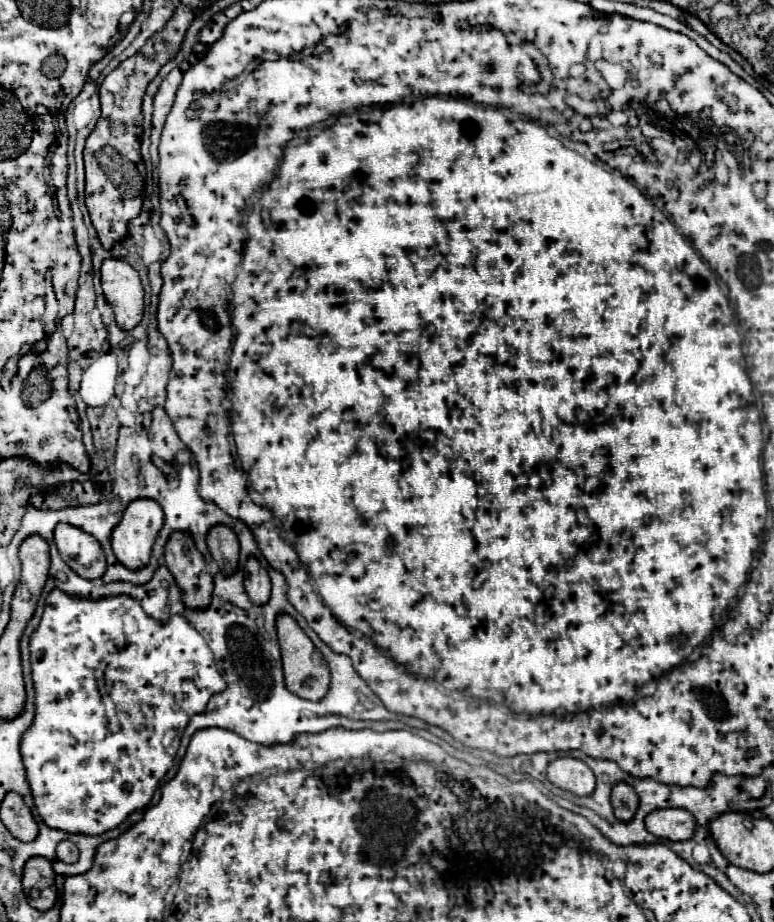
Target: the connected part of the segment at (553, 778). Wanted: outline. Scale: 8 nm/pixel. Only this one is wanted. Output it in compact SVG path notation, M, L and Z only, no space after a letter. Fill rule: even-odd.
M557 758L547 768L547 778L561 790L569 790L577 796L591 796L595 788L595 776L591 768L575 758Z

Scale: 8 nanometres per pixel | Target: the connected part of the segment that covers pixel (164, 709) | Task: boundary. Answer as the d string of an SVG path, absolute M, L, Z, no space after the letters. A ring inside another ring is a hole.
M53 590L47 596L41 624L33 632L29 646L31 646L31 666L33 666L33 682L35 682L35 712L37 714L35 714L31 728L25 732L25 736L21 740L21 756L23 756L25 770L27 770L27 780L29 780L29 786L33 792L35 808L49 828L57 828L57 830L65 830L65 832L79 832L79 834L103 834L107 830L113 830L119 824L123 824L131 812L143 810L151 802L151 796L153 796L157 784L167 774L167 770L173 766L173 758L179 748L181 734L187 728L191 716L205 712L209 698L223 690L221 686L225 684L225 680L221 678L221 674L215 666L215 660L213 660L213 654L211 654L207 642L195 628L189 626L189 622L183 616L171 616L167 624L159 624L143 612L141 604L135 598L129 598L129 596L103 598L103 600L93 602L93 600L71 598L61 590ZM101 662L107 662L107 692L113 698L113 702L117 702L121 730L115 734L111 734L105 728L105 712L103 712L103 702L101 702L101 694L99 694L99 686L97 686L97 678L95 678L95 668Z

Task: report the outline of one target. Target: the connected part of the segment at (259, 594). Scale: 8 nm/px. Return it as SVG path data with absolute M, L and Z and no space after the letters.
M249 558L245 564L245 592L253 604L265 604L265 600L269 600L271 580L255 558Z

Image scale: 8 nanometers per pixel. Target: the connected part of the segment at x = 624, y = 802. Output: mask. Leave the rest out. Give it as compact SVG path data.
M621 782L621 784L613 786L611 804L613 804L615 818L619 822L629 822L629 820L633 820L637 808L639 808L639 796L637 796L637 792L631 786Z

